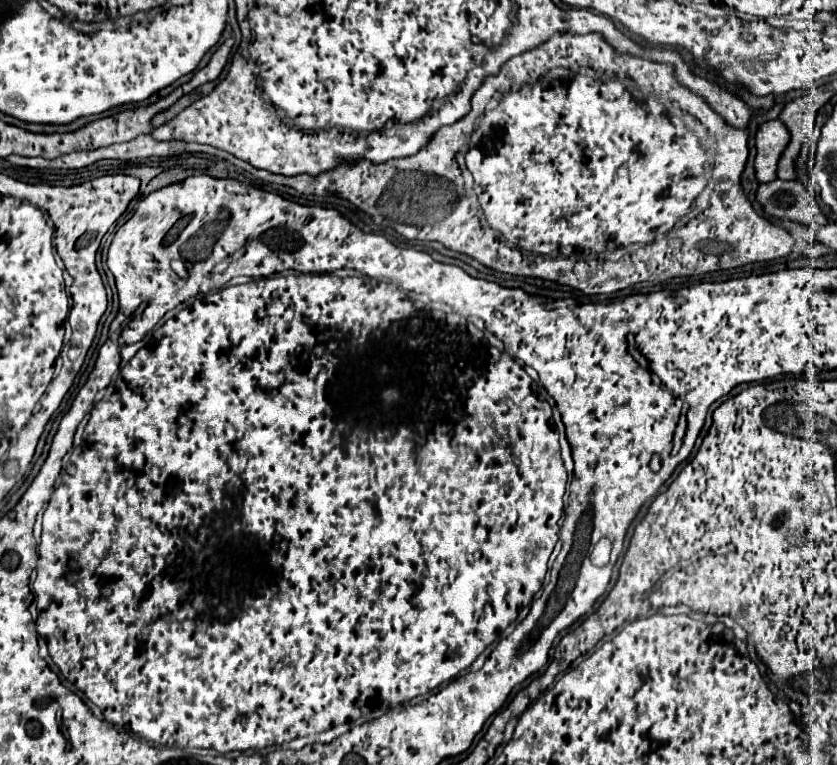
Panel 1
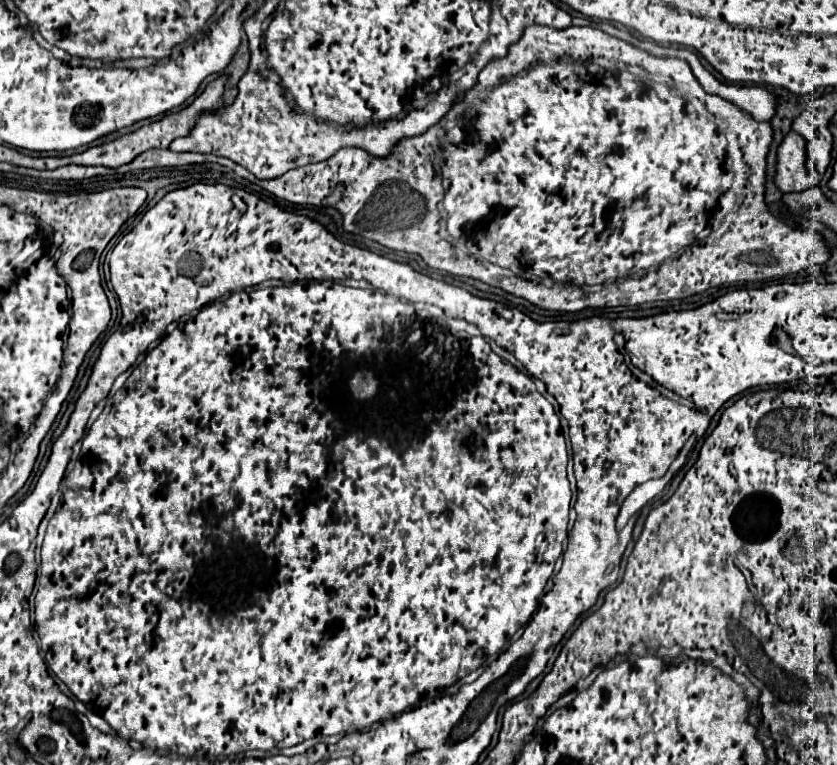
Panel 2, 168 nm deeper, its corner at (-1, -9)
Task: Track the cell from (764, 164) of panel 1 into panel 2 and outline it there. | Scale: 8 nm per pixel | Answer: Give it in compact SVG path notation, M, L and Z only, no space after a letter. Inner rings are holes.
M789 132L777 148L775 186L781 192L801 192L815 184L815 174L807 160L807 142L797 132Z

